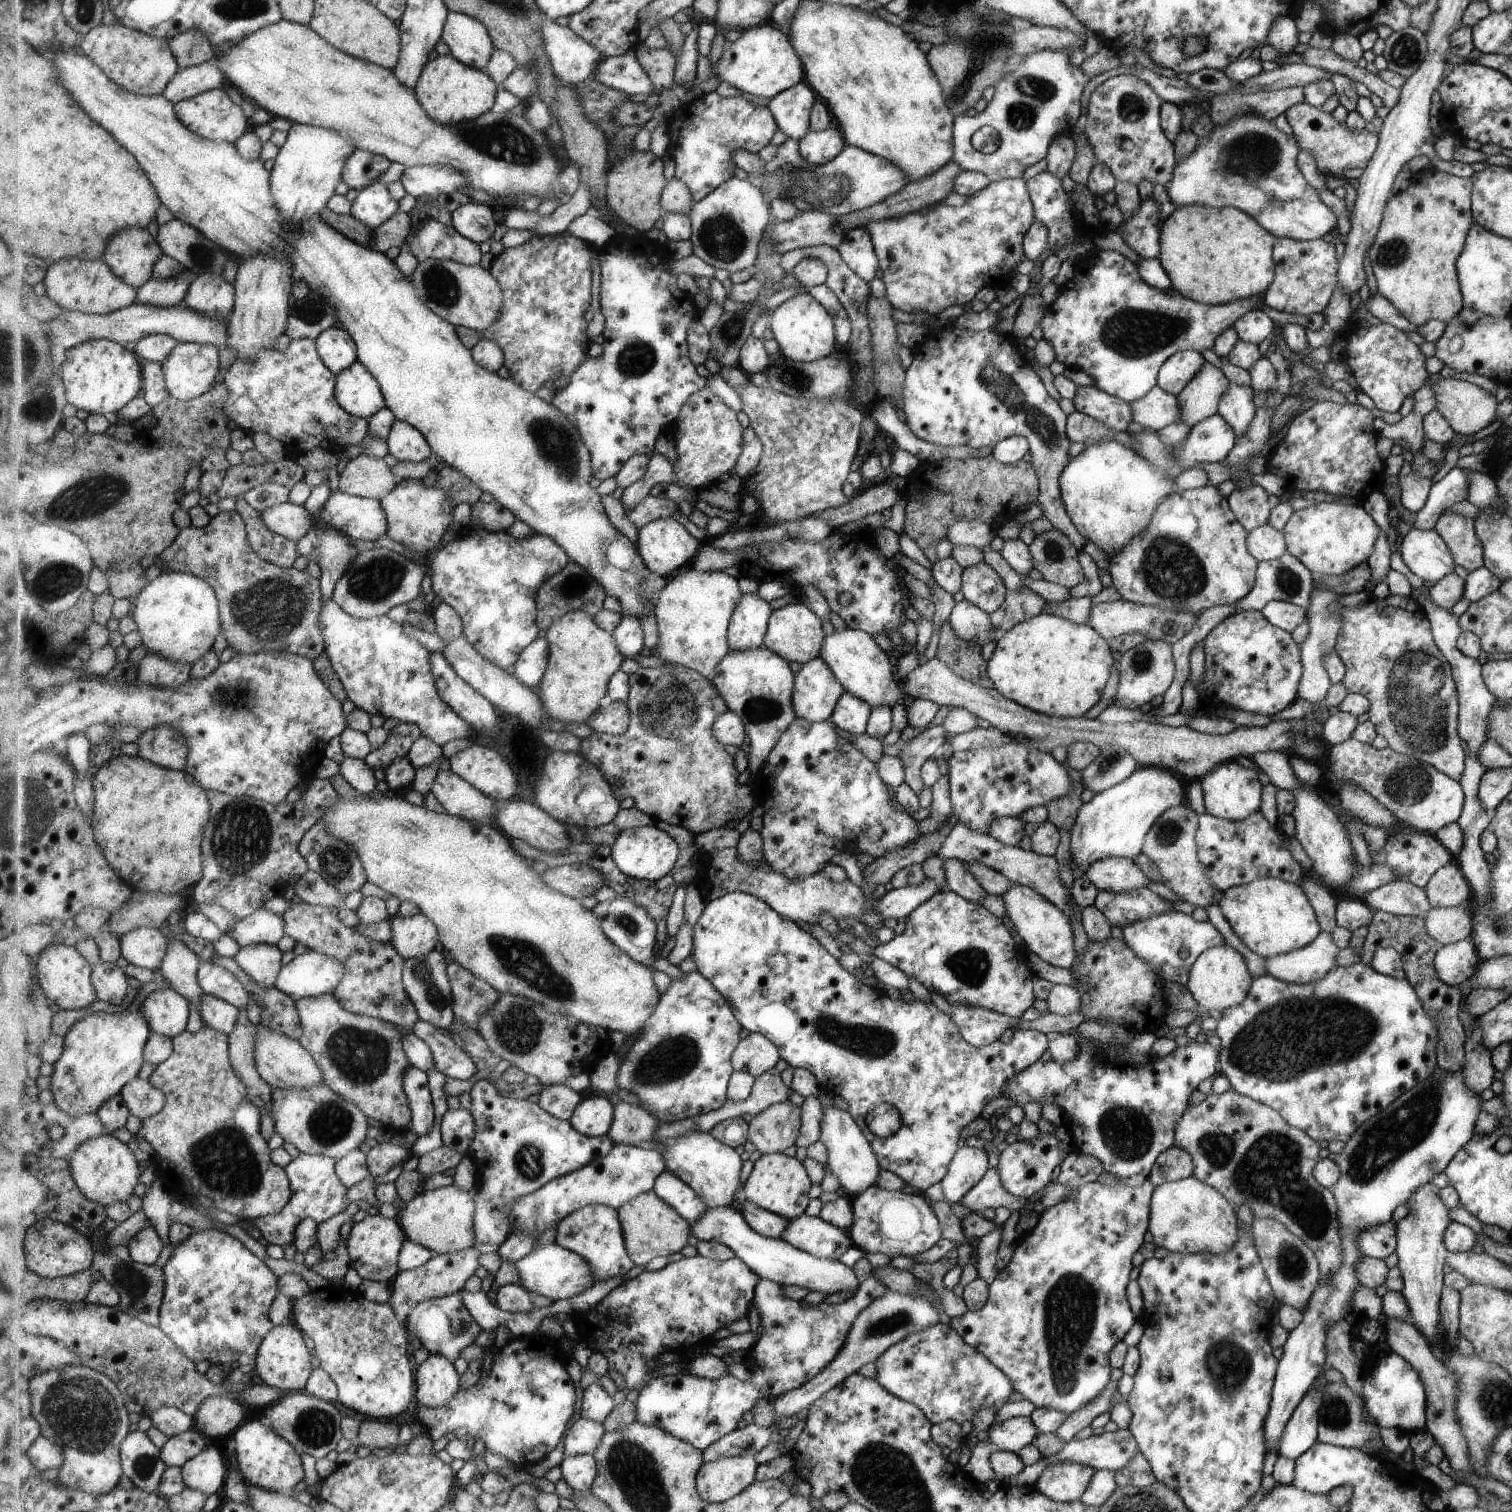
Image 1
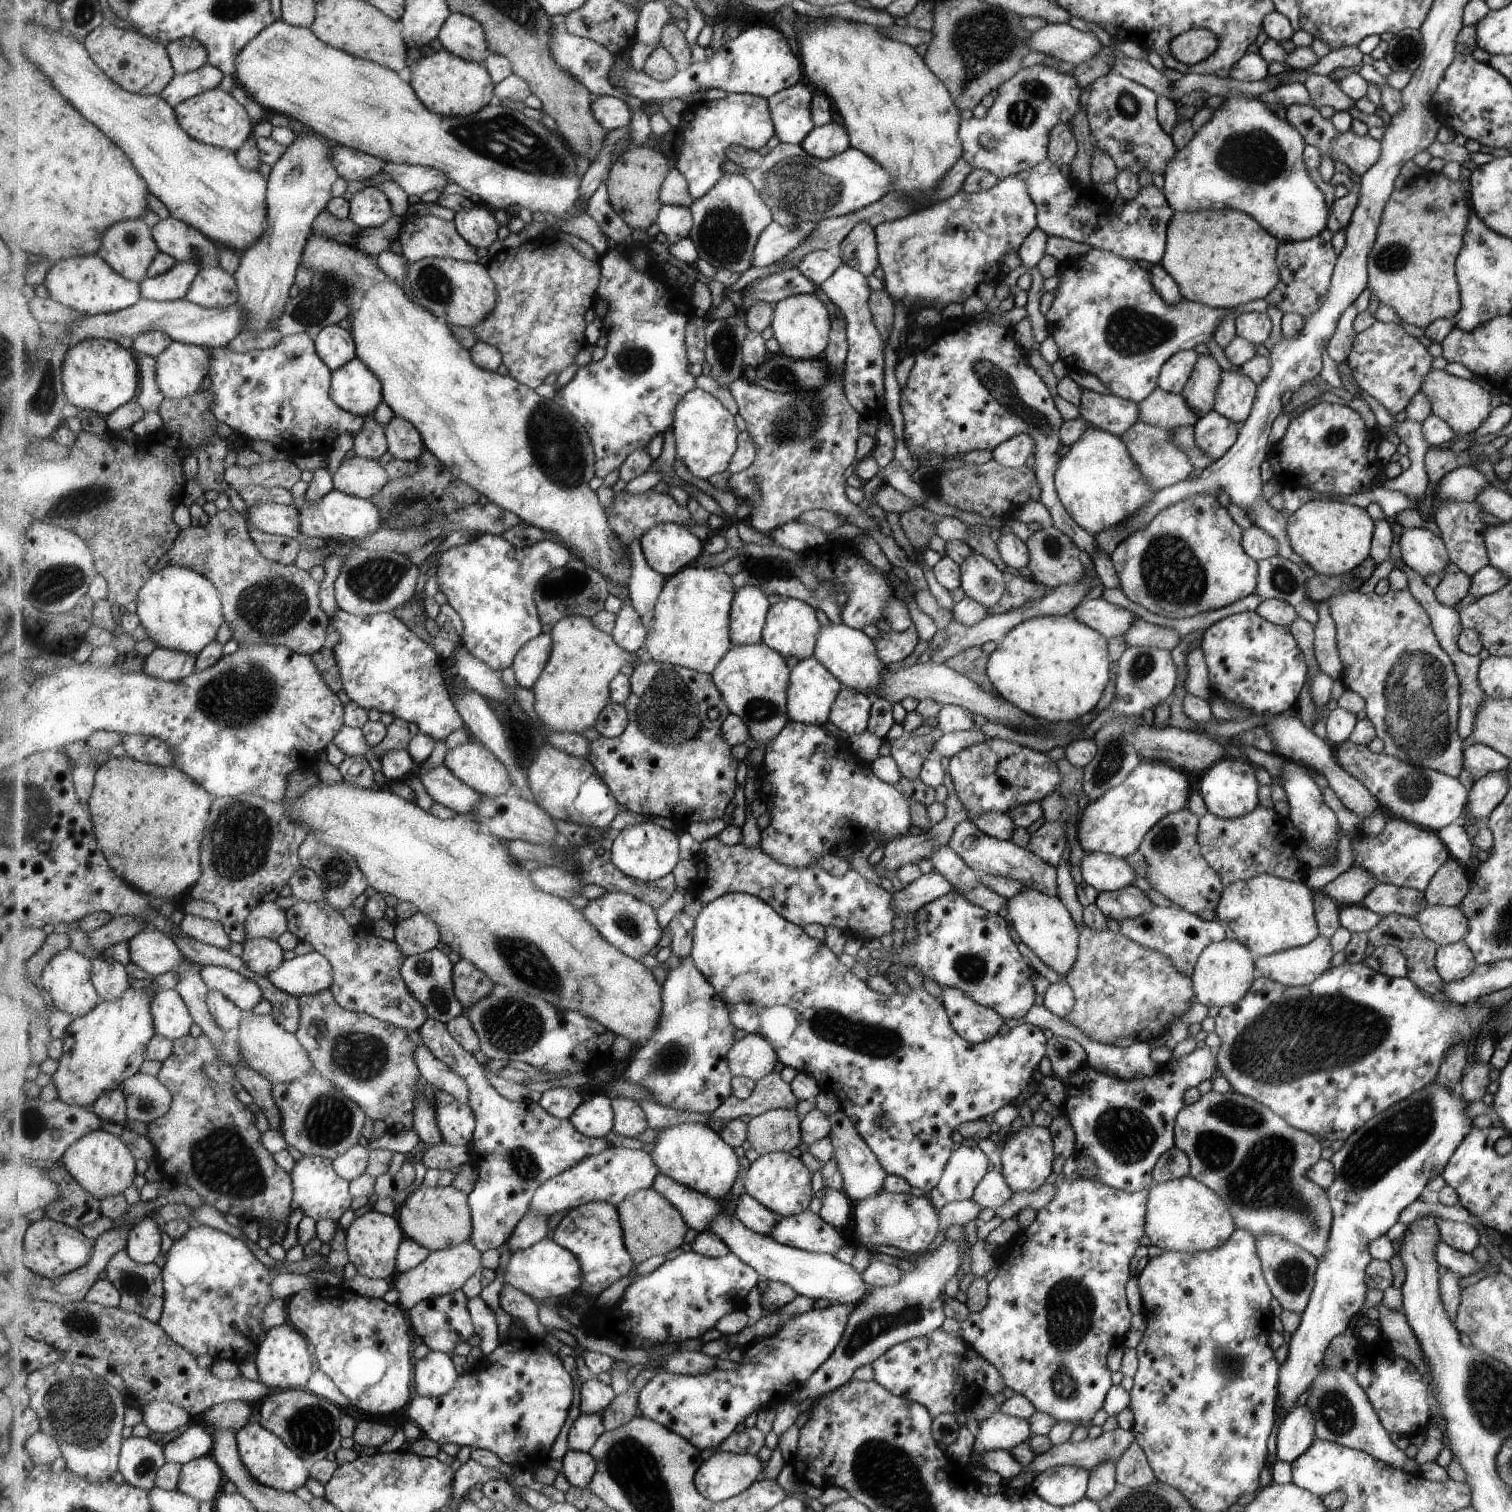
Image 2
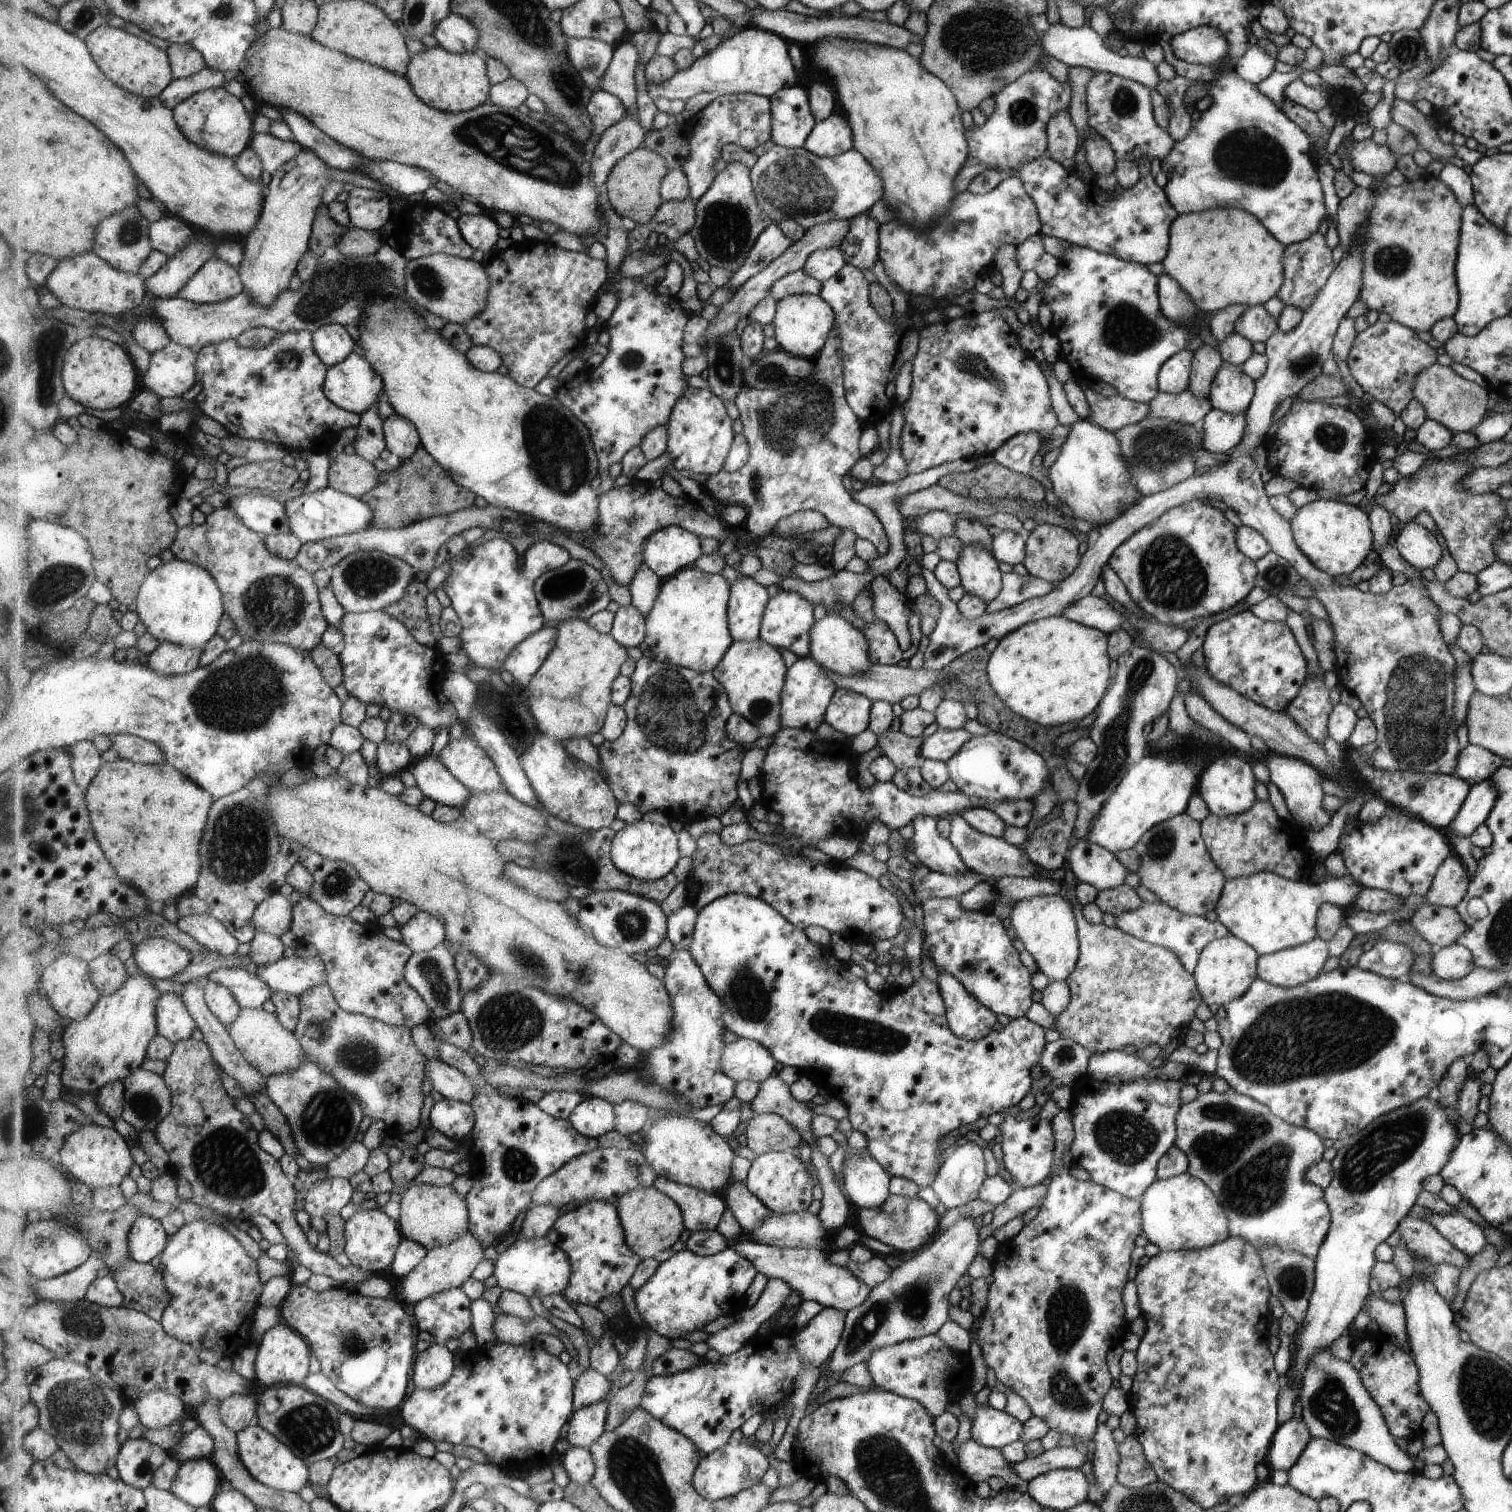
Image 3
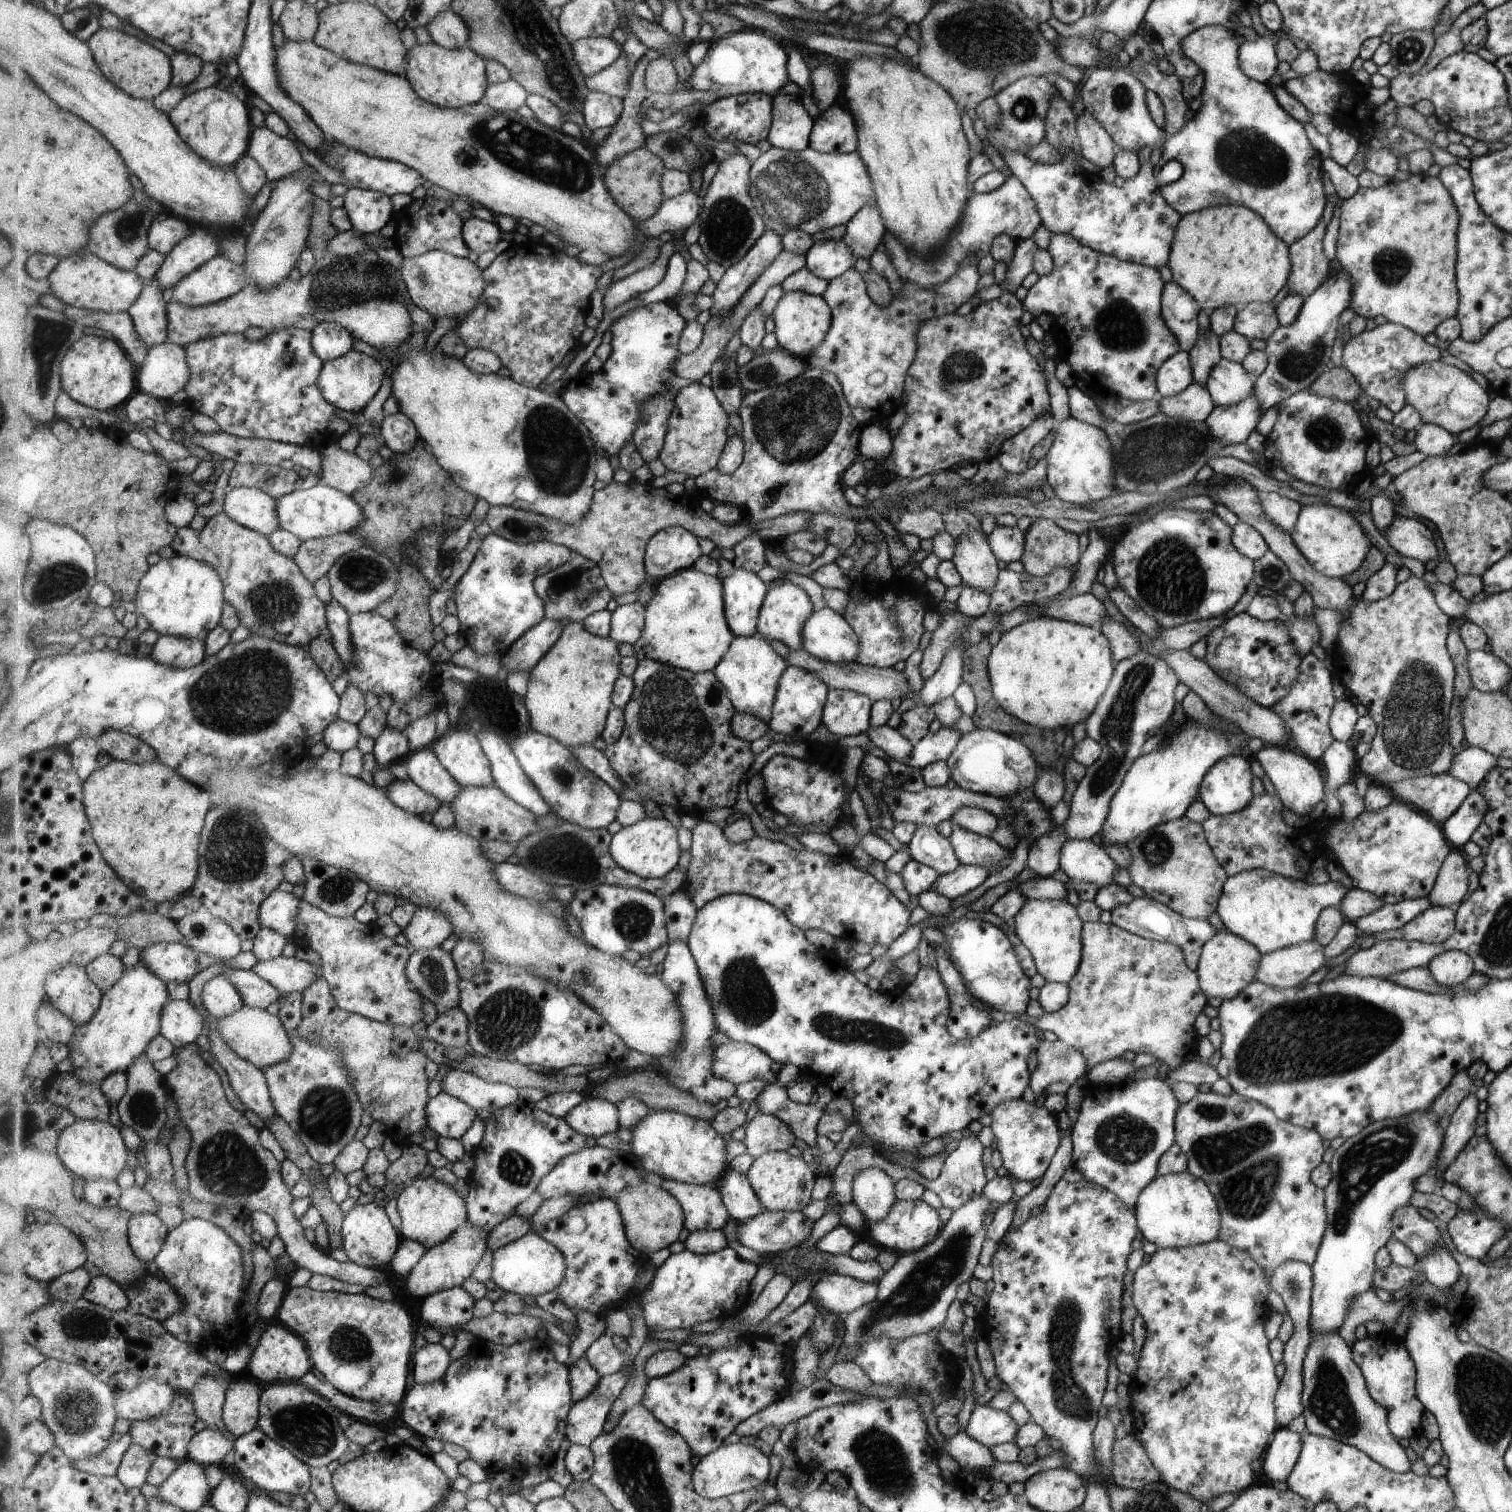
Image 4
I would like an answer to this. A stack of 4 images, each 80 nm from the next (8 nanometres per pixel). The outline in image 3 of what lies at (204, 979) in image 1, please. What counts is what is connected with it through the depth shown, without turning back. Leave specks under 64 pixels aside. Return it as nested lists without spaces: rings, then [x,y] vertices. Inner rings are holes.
[[[217,967],[207,974],[208,982],[229,988],[242,1009],[259,1009],[271,996],[271,986],[261,977],[249,974],[241,967]]]

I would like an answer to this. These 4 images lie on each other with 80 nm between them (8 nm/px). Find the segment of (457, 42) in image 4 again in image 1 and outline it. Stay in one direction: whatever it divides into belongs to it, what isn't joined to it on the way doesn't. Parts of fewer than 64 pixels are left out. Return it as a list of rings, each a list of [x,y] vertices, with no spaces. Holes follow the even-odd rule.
[[[449,13],[442,40],[457,60],[480,71],[485,70],[496,49],[488,27],[465,13]]]

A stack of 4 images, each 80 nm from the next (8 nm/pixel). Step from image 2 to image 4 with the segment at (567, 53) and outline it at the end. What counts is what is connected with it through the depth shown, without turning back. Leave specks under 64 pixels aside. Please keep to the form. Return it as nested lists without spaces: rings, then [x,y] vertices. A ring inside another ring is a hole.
[[[585,37],[572,43],[572,47],[585,78],[611,66],[623,51],[622,44],[612,37]]]

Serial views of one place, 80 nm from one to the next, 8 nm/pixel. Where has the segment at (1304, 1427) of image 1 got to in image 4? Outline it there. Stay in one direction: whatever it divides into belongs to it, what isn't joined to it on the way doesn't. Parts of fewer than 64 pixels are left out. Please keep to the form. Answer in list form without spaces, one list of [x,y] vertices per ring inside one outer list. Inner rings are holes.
[[[1288,1427],[1277,1430],[1261,1459],[1260,1481],[1273,1484],[1286,1480],[1300,1454],[1301,1433],[1293,1432]]]

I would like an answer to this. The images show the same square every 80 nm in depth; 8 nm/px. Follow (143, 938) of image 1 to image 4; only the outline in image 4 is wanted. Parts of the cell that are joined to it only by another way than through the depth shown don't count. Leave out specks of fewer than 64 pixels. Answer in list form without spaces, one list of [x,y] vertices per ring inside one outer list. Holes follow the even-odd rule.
[[[182,942],[149,944],[140,951],[139,958],[166,983],[188,984],[199,972],[199,950]]]

